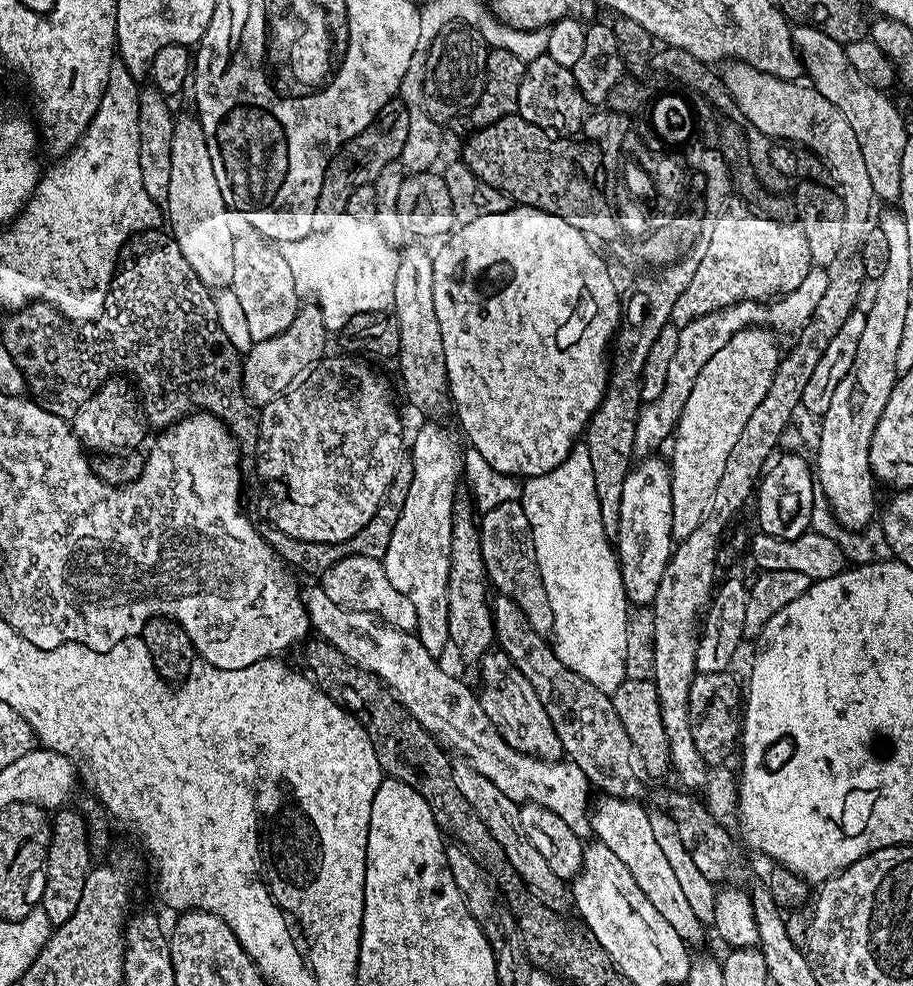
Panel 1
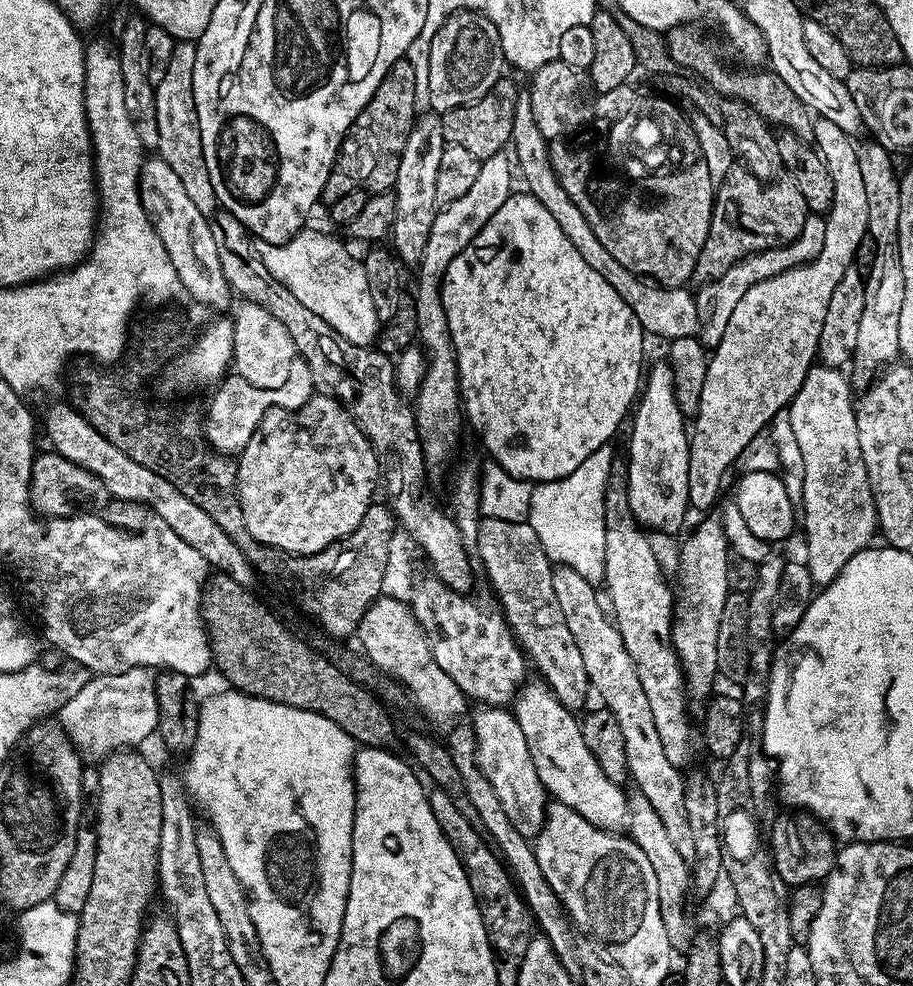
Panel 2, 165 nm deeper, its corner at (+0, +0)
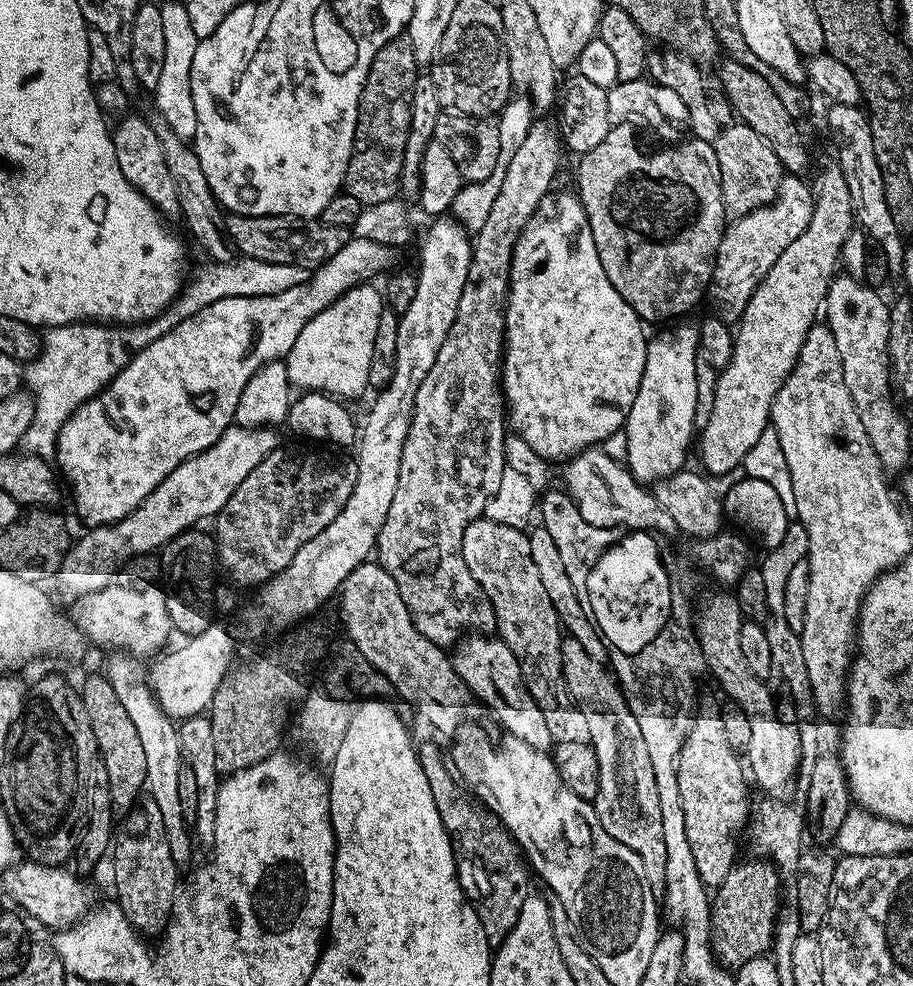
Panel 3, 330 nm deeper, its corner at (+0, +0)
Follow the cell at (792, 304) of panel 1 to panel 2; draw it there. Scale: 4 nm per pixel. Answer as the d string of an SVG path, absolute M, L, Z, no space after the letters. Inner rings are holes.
M809 215L806 226L802 226L802 234L794 238L791 244L782 244L779 248L767 248L756 252L753 256L747 256L739 264L730 266L726 274L722 274L717 280L711 280L709 284L699 285L695 293L696 305L698 306L698 318L700 330L698 339L705 349L715 350L722 342L726 334L726 322L730 322L730 314L734 314L734 306L738 306L746 290L766 278L770 278L779 272L785 272L796 268L799 264L809 264L818 254L822 254L822 245L826 243L826 219L823 215Z

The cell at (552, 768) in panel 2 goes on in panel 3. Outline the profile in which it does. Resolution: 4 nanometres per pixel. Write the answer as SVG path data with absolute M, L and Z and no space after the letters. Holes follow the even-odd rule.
M484 634L469 636L472 637L457 643L451 653L454 670L462 678L469 693L475 699L477 696L500 719L507 735L522 738L522 742L541 750L551 749L554 744L552 735L550 730L546 730L546 720L542 718L542 710L538 710L538 702L534 702L530 690L524 684L518 658L514 658L510 646L506 646L499 638L489 638Z

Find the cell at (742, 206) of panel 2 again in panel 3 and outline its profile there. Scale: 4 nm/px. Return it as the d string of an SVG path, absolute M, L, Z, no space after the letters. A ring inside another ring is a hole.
M733 122L721 127L714 147L716 150L715 171L718 173L724 215L728 218L745 216L758 210L763 204L770 204L778 194L780 179L785 176L784 167L780 165L778 154L750 126Z

